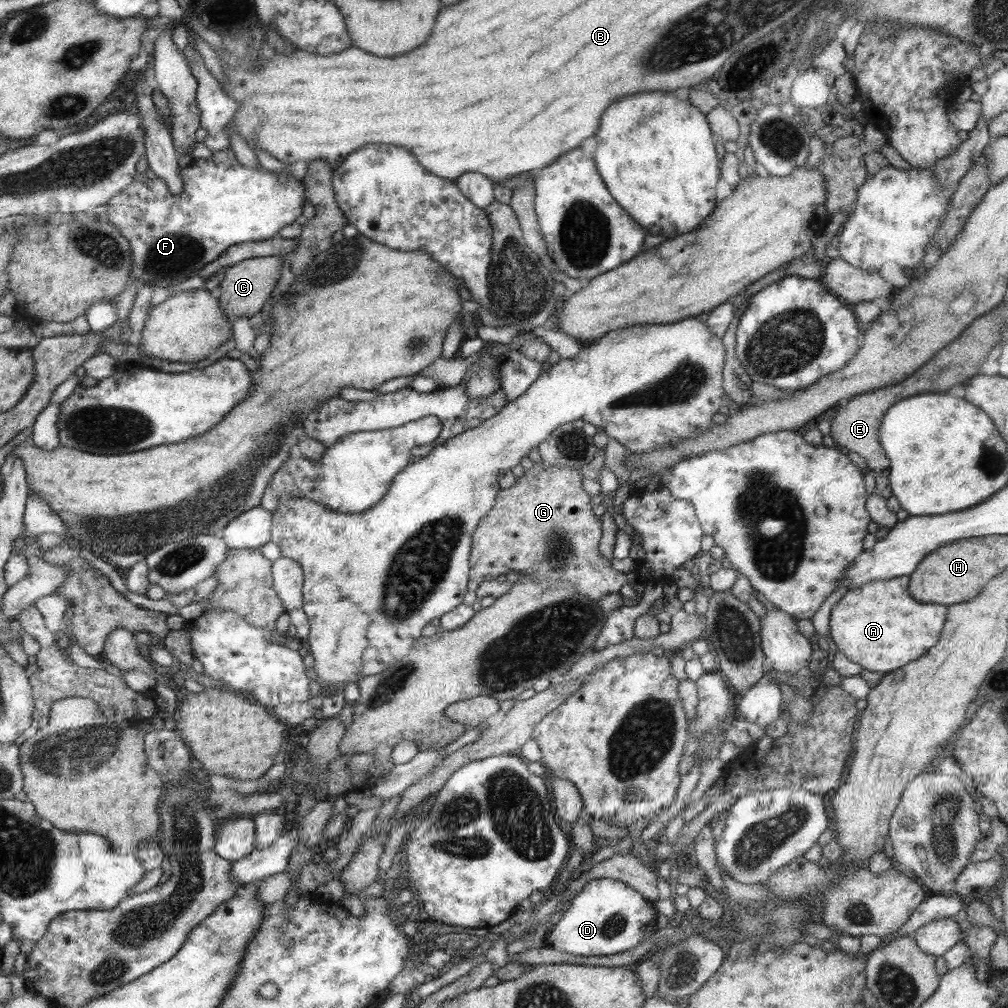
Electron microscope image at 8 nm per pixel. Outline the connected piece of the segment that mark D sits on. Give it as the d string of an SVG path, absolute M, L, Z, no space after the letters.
M611 878L589 880L570 900L567 910L545 936L545 946L574 956L607 956L633 948L641 936L651 931L649 922L655 908L626 884Z

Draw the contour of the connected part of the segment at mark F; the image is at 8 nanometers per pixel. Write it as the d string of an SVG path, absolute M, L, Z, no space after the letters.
M228 147L224 150L212 152L210 160L204 158L193 159L189 165L183 169L180 169L181 177L184 178L184 191L176 196L167 195L167 190L164 188L163 179L159 179L159 177L151 179L146 178L143 180L143 182L134 180L133 183L131 183L131 185L125 189L125 191L120 192L119 196L112 198L107 206L108 210L106 213L106 220L119 229L120 232L128 238L129 242L131 242L131 245L133 246L132 278L137 278L137 282L141 282L141 285L149 284L149 286L153 287L162 286L163 288L170 287L171 289L174 289L176 286L179 286L181 282L185 282L185 280L197 275L199 270L203 269L203 266L206 266L209 264L209 262L213 262L213 260L223 254L223 252L225 252L229 246L233 246L233 244L241 244L241 242L257 242L259 240L272 238L274 235L279 233L281 228L288 227L289 224L296 222L301 218L301 207L303 205L303 198L306 196L306 189L304 182L302 180L298 180L299 172L291 174L290 169L293 170L293 166L291 164L285 164L283 170L277 173L269 172L262 168L259 164L257 164L254 168L244 167L239 164L237 160L235 160L233 151Z

